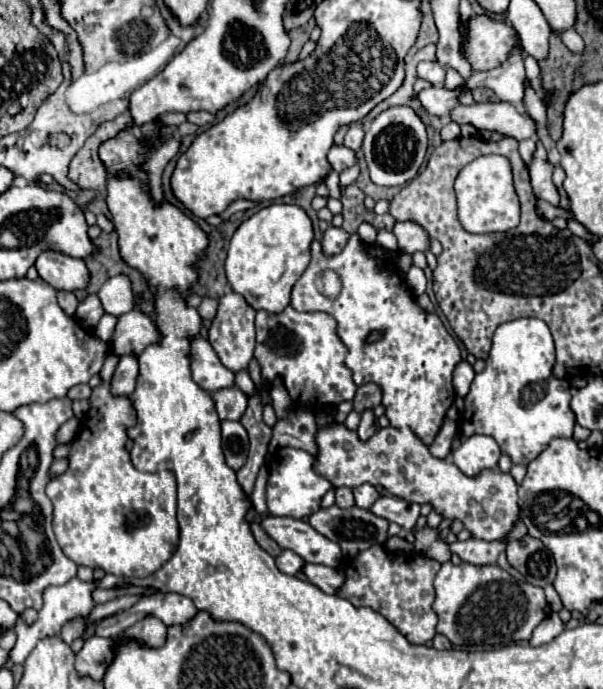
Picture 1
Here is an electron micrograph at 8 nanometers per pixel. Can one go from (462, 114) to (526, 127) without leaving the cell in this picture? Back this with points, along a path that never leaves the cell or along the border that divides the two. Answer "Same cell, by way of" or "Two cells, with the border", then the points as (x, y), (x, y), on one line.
Same cell, by way of (494, 121)

